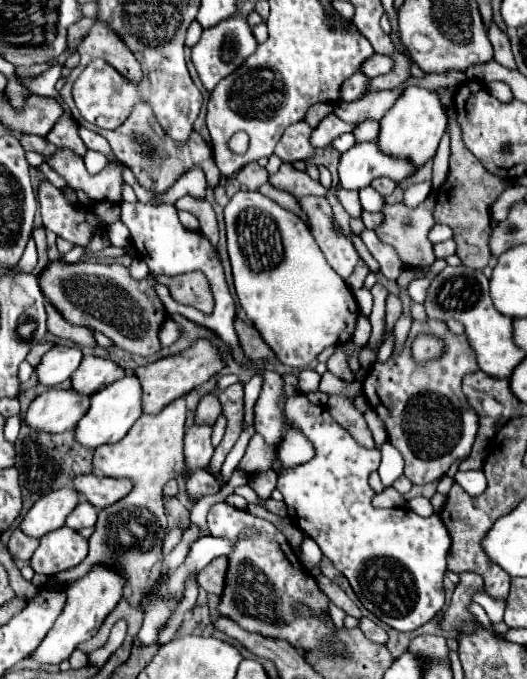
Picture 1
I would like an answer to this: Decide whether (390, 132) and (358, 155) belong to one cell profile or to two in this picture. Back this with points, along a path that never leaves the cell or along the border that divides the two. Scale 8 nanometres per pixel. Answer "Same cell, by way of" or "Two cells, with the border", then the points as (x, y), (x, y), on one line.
Two cells, with the border (376, 140), (378, 147), (382, 150), (382, 153), (385, 153), (387, 156), (390, 157), (410, 161), (410, 163), (415, 167), (416, 170)

